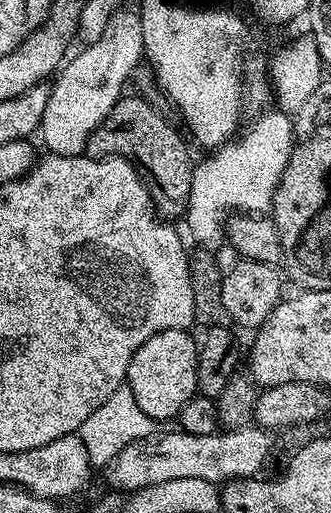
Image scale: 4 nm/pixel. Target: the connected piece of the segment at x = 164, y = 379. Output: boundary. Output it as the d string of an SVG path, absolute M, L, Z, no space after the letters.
M164 329L148 337L148 341L144 341L144 345L132 353L125 386L132 389L136 405L140 405L140 409L144 409L152 420L173 420L198 391L199 340L193 339L190 333L186 329Z

